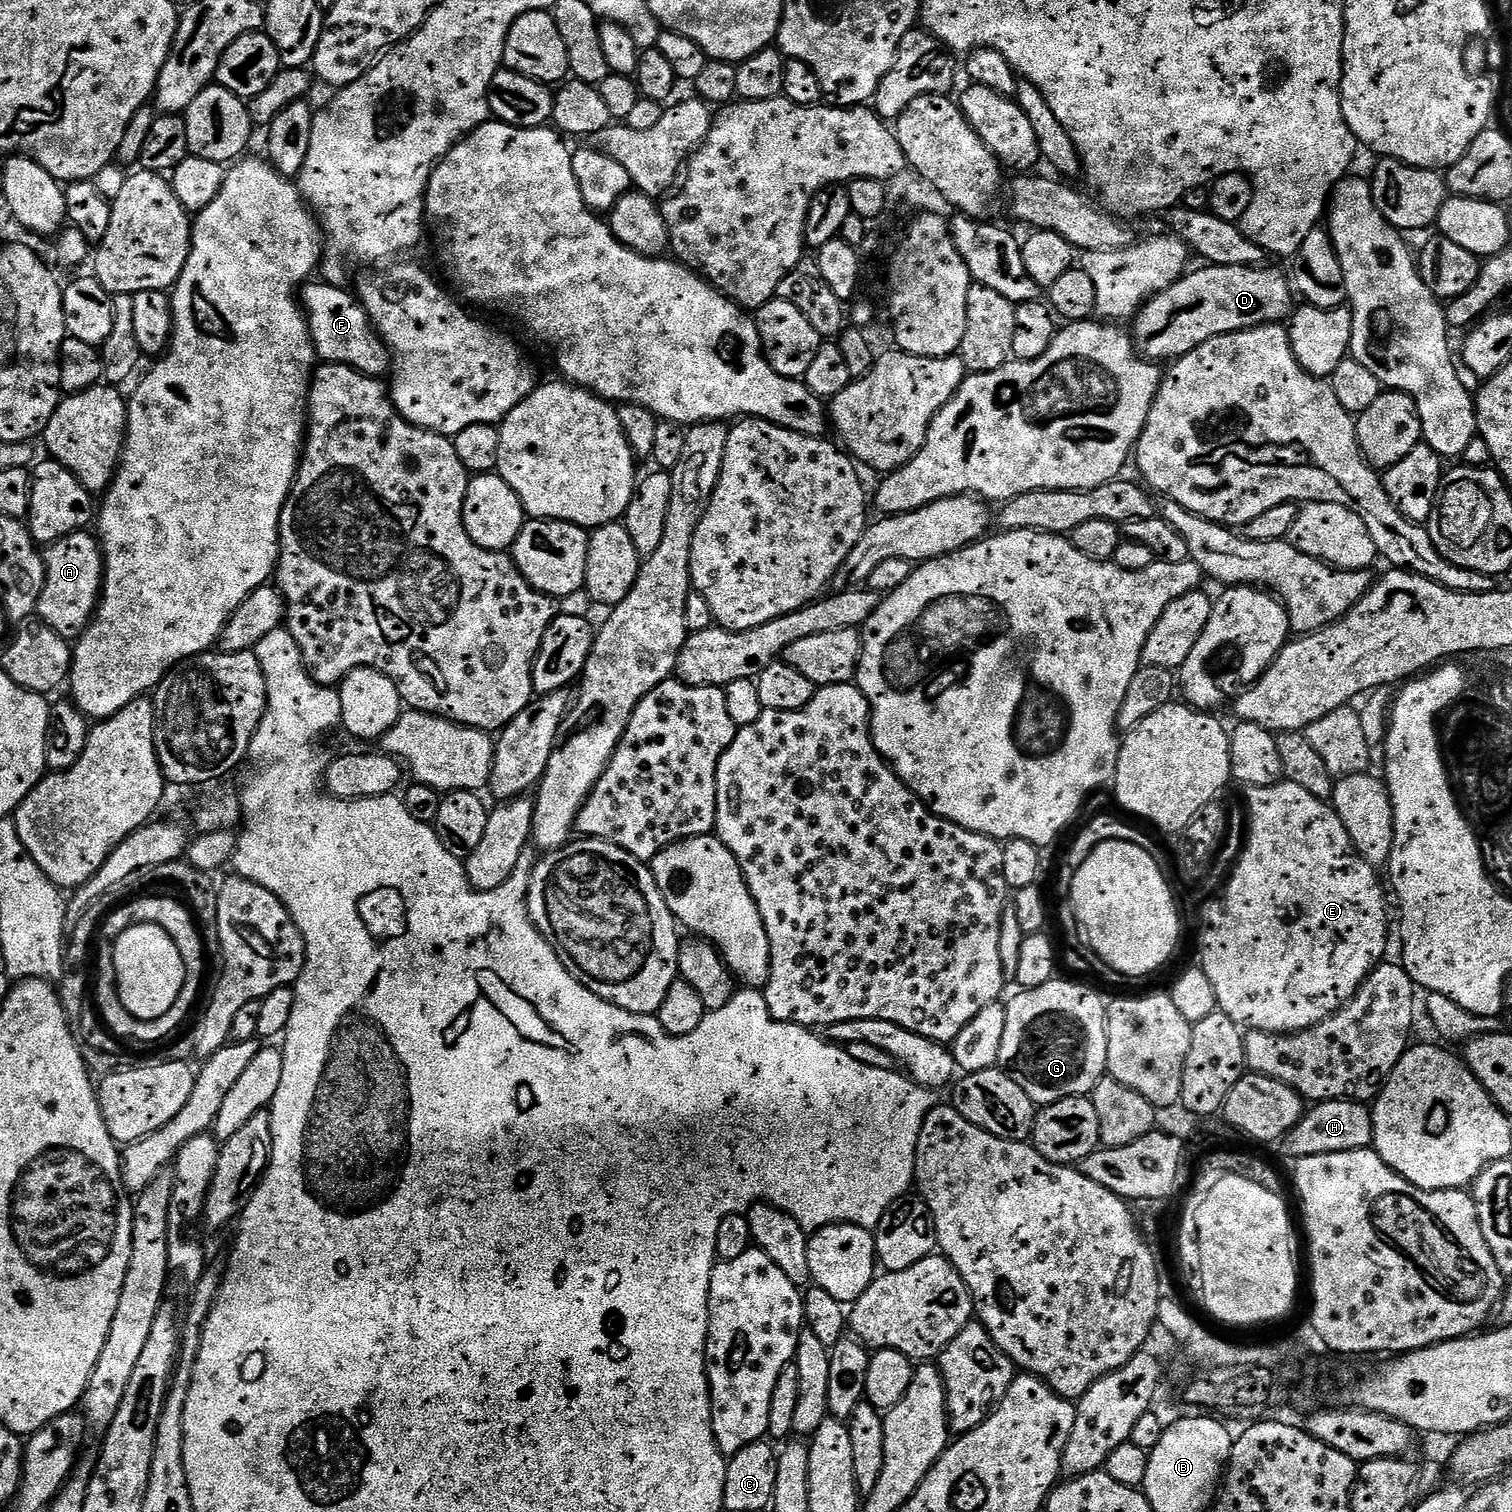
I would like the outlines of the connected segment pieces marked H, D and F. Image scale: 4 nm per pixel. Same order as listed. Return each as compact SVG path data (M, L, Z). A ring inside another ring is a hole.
M1321 1100L1313 1103L1300 1117L1300 1121L1284 1135L1282 1147L1301 1160L1314 1154L1338 1154L1346 1150L1372 1148L1374 1126L1372 1114L1367 1103L1358 1100Z
M1246 265L1201 267L1197 272L1195 270L1189 271L1165 292L1149 296L1144 307L1136 313L1134 339L1141 356L1153 362L1165 362L1164 360L1172 362L1185 356L1190 350L1202 346L1202 342L1206 342L1210 338L1231 332L1241 332L1247 328L1256 328L1259 324L1275 324L1283 321L1293 311L1293 285L1290 283L1289 277L1285 273L1283 276L1276 268L1248 267Z
M309 282L302 289L302 307L308 318L308 329L316 347L317 357L321 361L349 364L362 374L377 378L383 377L389 371L388 347L376 335L364 305L347 287L335 288L332 284Z

